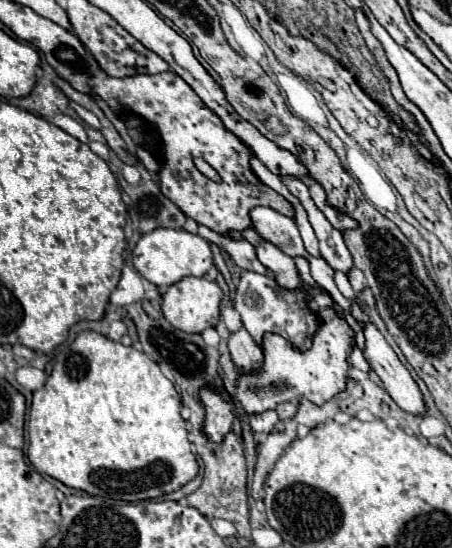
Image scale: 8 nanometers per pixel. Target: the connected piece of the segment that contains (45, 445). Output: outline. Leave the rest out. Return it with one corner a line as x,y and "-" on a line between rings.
95,331
79,333
71,347
63,347
57,353
47,383
33,393
29,439
27,457
39,473
89,495
121,501
143,501
171,493
191,481
199,469
191,453
185,421
181,419
181,399
175,385
145,353
115,343

